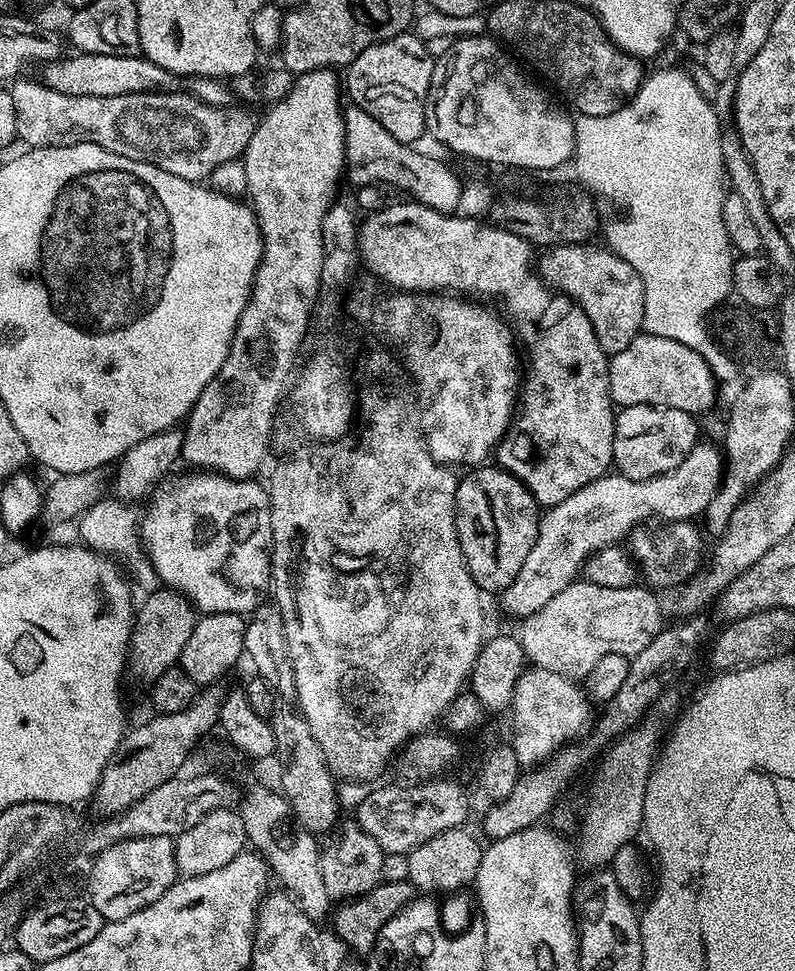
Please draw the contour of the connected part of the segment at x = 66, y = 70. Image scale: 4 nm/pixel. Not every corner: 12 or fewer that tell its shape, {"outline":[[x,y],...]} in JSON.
{"outline":[[76,52],[43,67],[71,96],[170,92],[173,72],[139,56]]}

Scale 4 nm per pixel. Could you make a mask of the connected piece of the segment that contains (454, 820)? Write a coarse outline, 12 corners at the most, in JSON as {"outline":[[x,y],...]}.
{"outline":[[448,778],[376,788],[355,823],[384,853],[459,828],[468,796]]}

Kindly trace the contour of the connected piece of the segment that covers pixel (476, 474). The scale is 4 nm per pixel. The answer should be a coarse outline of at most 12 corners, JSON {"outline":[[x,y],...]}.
{"outline":[[480,466],[456,485],[456,529],[481,593],[499,594],[541,513],[517,476]]}

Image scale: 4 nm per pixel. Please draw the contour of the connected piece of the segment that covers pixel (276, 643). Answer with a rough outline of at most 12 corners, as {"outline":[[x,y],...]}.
{"outline":[[261,604],[244,653],[273,695],[280,792],[322,836],[336,780],[300,712],[285,626]]}

